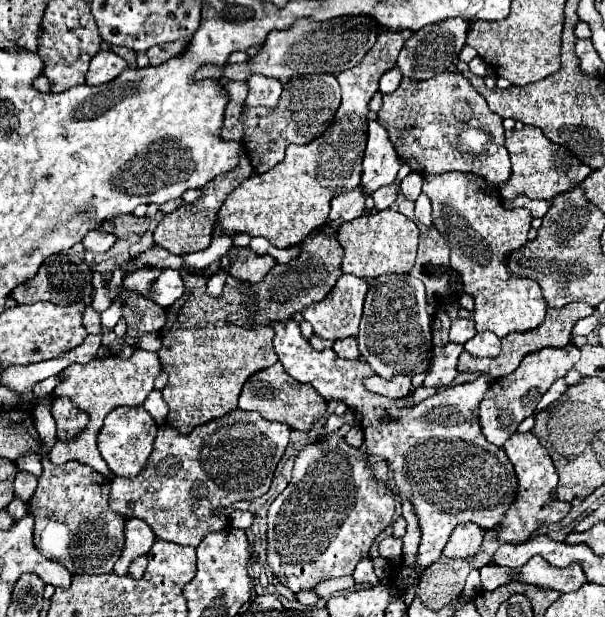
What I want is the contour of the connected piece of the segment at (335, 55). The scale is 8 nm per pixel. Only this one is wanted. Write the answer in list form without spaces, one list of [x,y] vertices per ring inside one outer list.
[[[352,16],[352,18],[332,18],[328,22],[312,22],[302,20],[300,24],[294,24],[290,30],[274,30],[268,40],[262,44],[260,52],[252,56],[244,64],[224,64],[224,66],[202,66],[196,72],[196,82],[206,78],[216,80],[248,80],[250,74],[264,74],[268,78],[292,78],[292,76],[304,76],[304,74],[316,74],[316,72],[330,72],[340,74],[348,68],[354,68],[364,54],[372,48],[376,42],[376,36],[380,34],[378,24],[372,18],[366,16]]]

